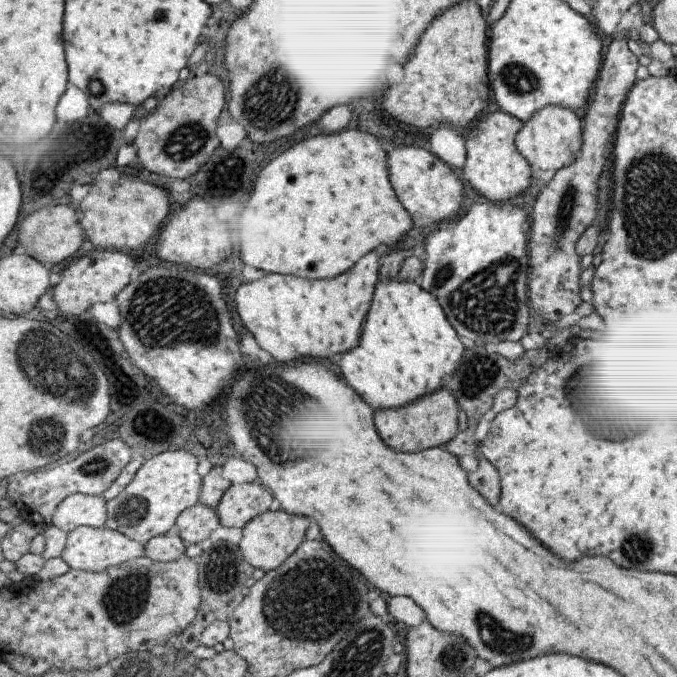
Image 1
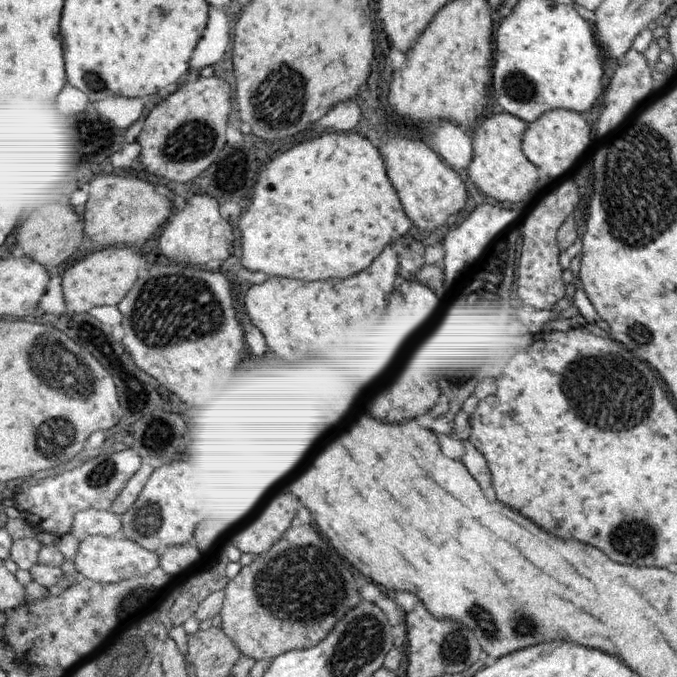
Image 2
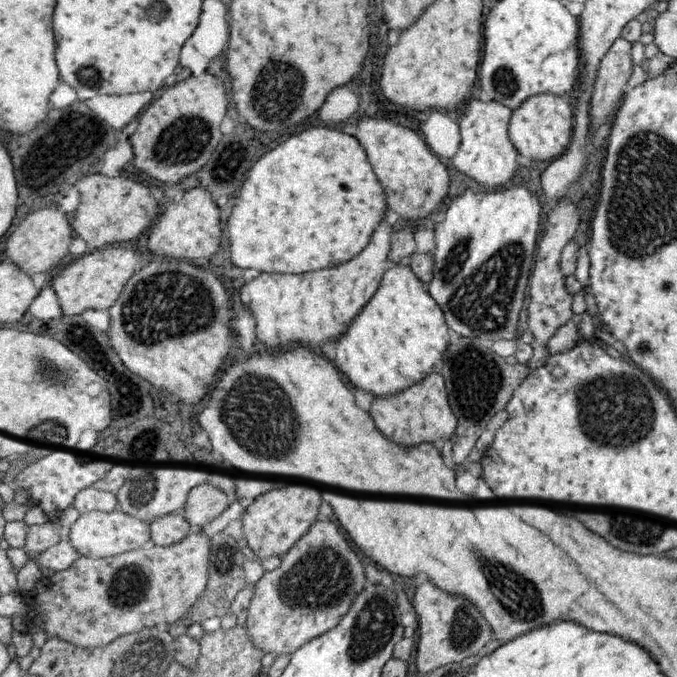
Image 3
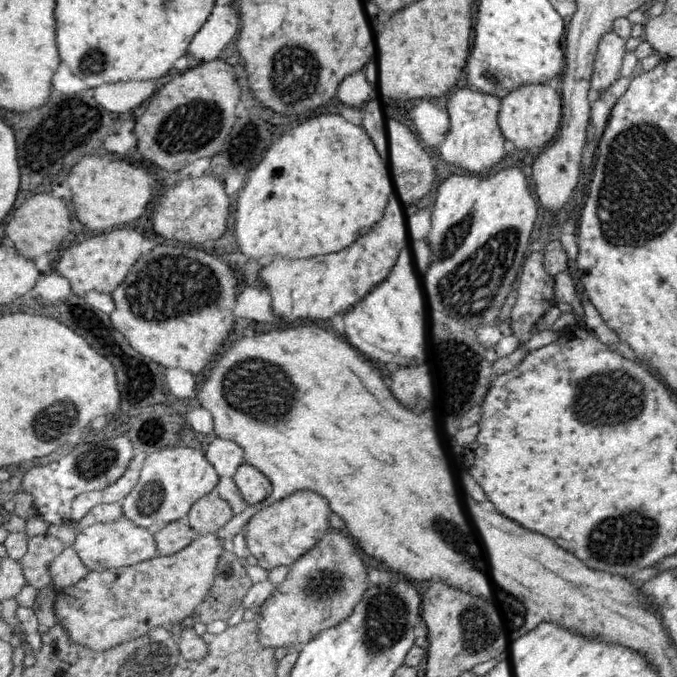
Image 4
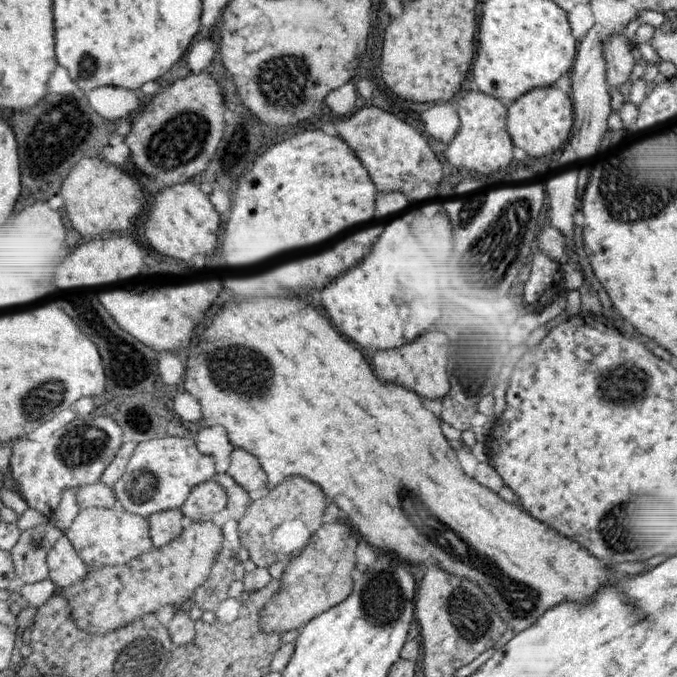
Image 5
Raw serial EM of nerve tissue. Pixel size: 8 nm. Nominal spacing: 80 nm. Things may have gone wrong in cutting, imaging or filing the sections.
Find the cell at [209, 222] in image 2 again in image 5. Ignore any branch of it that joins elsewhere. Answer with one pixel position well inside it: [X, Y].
[183, 223]

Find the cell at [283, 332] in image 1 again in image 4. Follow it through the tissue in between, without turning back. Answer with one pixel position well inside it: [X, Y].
[322, 287]

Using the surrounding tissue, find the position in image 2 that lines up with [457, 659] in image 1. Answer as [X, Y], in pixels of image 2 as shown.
[455, 657]

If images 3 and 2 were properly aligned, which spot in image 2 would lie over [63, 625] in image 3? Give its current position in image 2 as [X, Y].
[74, 649]

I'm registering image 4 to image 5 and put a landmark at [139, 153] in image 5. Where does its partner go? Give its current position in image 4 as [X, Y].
[143, 138]

